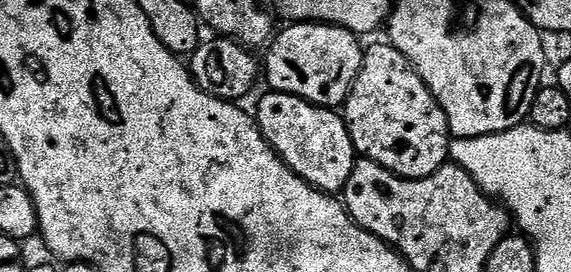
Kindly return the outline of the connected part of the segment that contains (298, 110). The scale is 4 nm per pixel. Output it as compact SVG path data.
M268 90L265 93L265 96L256 104L254 119L256 125L260 127L260 133L268 141L268 145L276 151L276 155L284 161L284 165L289 170L296 176L301 176L313 188L329 194L343 193L346 182L358 163L358 153L348 133L348 125L345 124L343 115L330 108L319 108L316 104L311 104L285 92Z

